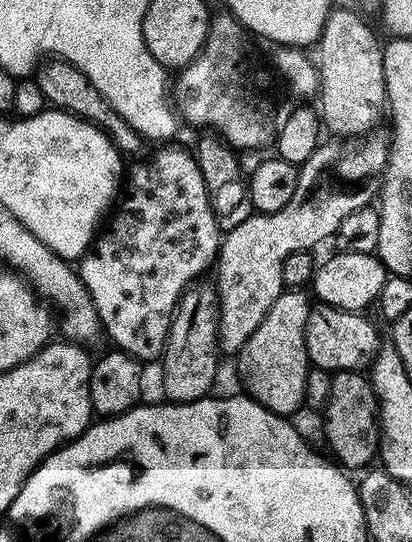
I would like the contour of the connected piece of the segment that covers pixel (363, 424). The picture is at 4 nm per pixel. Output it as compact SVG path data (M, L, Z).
M354 369L333 372L331 378L328 401L322 410L324 437L332 448L331 456L345 470L367 470L377 460L380 451L380 415L371 380Z

